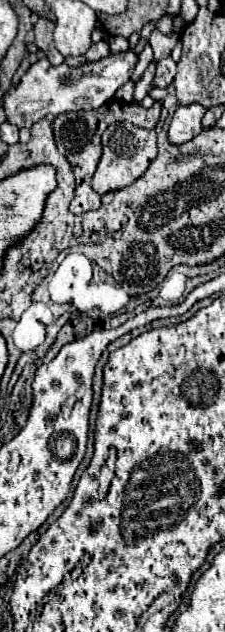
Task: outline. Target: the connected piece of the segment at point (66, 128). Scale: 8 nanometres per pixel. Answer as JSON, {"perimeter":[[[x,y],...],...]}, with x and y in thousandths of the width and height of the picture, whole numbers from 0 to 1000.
{"perimeter":[[[484,160],[467,166],[449,166],[440,172],[413,172],[396,179],[378,176],[342,176],[342,179],[280,179],[244,188],[236,195],[236,207],[244,207],[244,226],[253,236],[298,248],[298,255],[324,264],[333,283],[342,283],[342,299],[333,299],[333,315],[316,318],[307,334],[351,340],[404,331],[440,331],[449,324],[449,309],[431,302],[413,302],[404,296],[404,280],[431,271],[440,252],[449,252],[449,214],[476,204],[484,195],[547,188],[538,182],[564,182],[564,191],[591,191],[609,201],[627,204],[680,204],[707,191],[707,179],[716,179],[716,166],[689,163],[671,172],[636,172],[627,166],[582,166],[582,163],[547,163],[547,160]]]}

